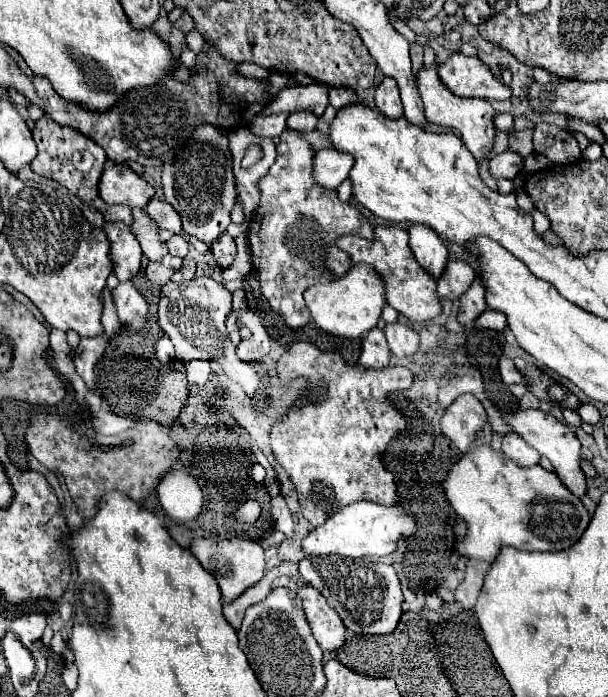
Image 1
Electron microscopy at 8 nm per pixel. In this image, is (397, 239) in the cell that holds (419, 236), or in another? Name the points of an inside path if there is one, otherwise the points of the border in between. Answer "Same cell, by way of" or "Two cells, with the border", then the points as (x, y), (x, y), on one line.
Two cells, with the border (408, 230), (410, 249), (416, 261), (422, 266), (424, 271), (427, 271), (427, 274), (430, 274), (437, 280)

